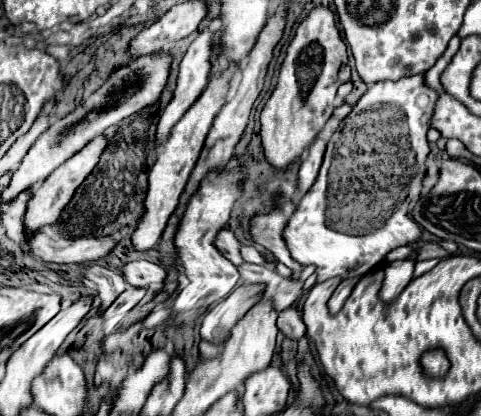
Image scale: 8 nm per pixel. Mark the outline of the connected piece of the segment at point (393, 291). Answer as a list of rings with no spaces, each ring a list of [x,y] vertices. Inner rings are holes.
[[[405,258],[405,260],[391,262],[383,268],[385,270],[385,280],[383,280],[383,288],[379,292],[381,300],[391,302],[401,294],[405,284],[409,284],[409,280],[413,278],[413,266],[415,266],[415,260]]]

